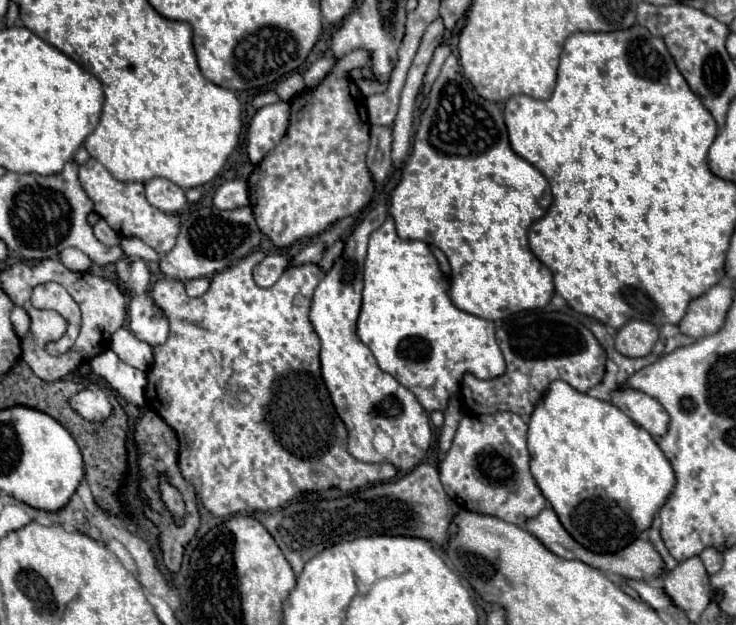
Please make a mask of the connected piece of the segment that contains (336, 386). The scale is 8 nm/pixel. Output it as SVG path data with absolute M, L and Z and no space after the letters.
M386 204L372 208L358 224L354 234L346 240L344 254L336 260L332 270L318 284L312 306L310 322L320 336L322 350L322 378L332 396L338 416L348 428L348 450L362 462L388 462L398 472L410 472L418 466L432 442L430 414L420 406L416 396L396 382L394 376L382 372L370 348L362 344L356 334L356 320L362 306L362 270L366 258L368 236L380 228L388 216Z

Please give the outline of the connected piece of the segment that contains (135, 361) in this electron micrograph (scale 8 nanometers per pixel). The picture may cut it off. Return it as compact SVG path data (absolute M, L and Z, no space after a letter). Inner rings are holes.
M120 328L112 334L110 348L122 362L126 362L134 368L140 368L144 372L152 364L152 346L148 346L142 340L138 340L136 336L132 336L132 332L126 328Z

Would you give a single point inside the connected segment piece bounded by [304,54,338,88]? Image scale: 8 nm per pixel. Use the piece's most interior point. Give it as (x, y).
(315, 74)

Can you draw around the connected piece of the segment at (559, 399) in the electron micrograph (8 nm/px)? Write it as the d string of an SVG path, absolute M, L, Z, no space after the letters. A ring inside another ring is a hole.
M562 380L550 384L544 398L536 404L528 426L530 468L538 488L552 504L566 532L594 554L614 554L638 540L640 534L652 526L654 514L666 504L674 490L676 476L672 464L644 428L636 426L612 402L580 394Z

